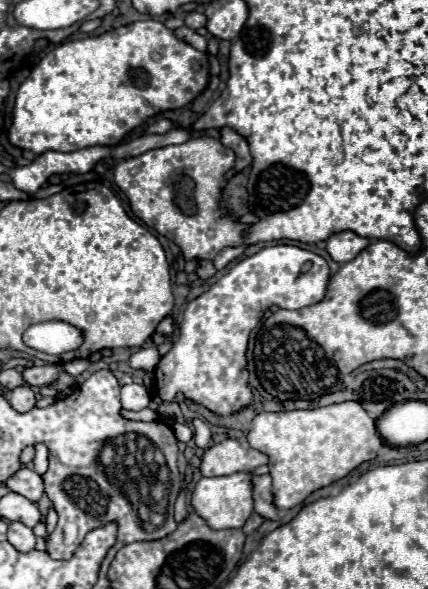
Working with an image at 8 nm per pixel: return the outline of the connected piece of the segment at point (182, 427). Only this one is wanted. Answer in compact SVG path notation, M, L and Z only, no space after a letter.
M177 422L172 426L172 429L176 438L181 442L187 443L193 438L193 430L186 424Z

